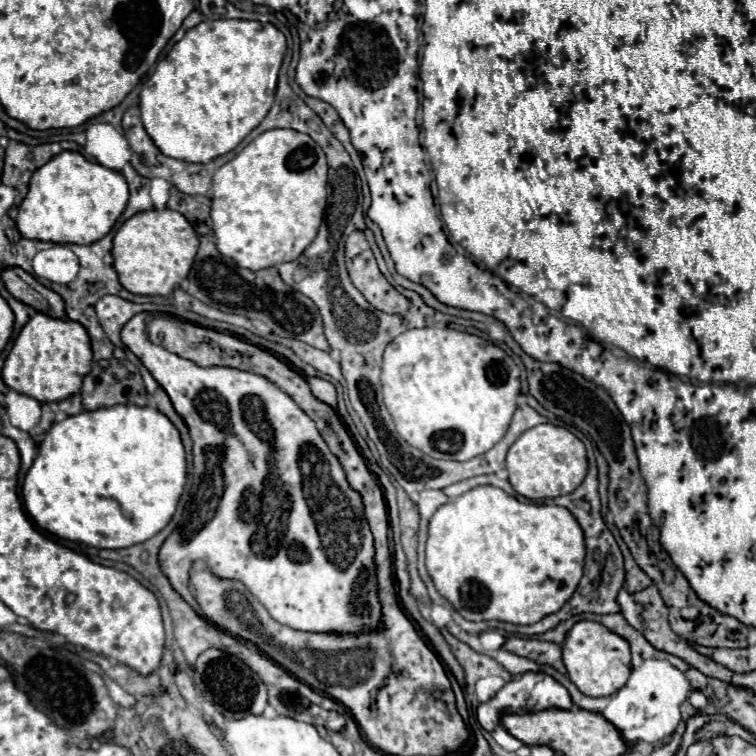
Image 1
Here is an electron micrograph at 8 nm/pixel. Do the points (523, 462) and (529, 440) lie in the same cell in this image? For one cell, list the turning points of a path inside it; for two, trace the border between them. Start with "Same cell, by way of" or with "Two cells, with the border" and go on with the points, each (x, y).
Same cell, by way of (536, 456)

